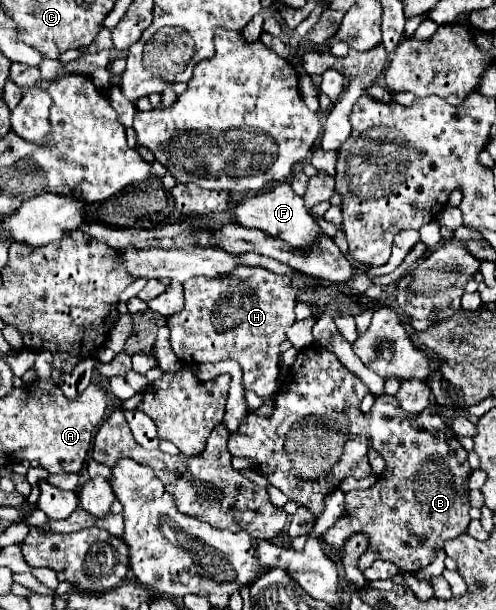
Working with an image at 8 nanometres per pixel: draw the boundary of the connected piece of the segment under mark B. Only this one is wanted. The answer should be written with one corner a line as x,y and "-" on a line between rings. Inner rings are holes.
383,395
375,403
385,403
391,405
389,409
393,409
385,413
379,411
383,417
371,413
369,439
379,455
385,457
385,469
371,489
345,493
349,517
343,517
329,527
323,533
323,541
331,549
339,551
353,533
365,533
369,547
359,559
361,571
365,571
377,559
391,561
405,571
419,571
433,561
435,553
443,549
447,539
463,535
469,525
471,505
467,483
471,467
467,463
467,451
433,407
427,407
415,417
407,417
399,415
395,395
-
385,417
399,417
401,421

